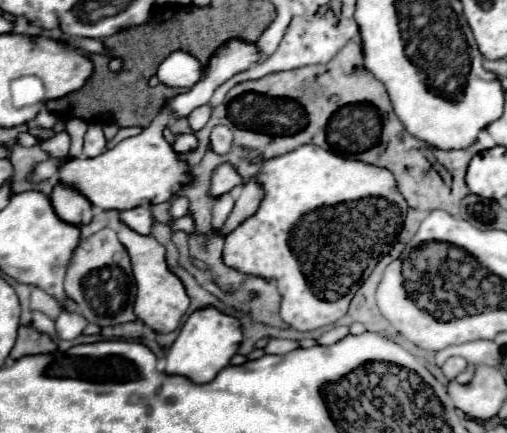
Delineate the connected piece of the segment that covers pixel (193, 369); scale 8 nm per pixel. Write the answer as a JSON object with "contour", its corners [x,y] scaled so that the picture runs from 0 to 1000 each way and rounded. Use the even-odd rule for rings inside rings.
{"contour":[[[418,707],[394,711],[371,730],[351,781],[331,804],[327,859],[367,868],[387,887],[414,882],[438,850],[454,841],[454,827],[469,813],[469,799],[477,794],[477,785],[481,785],[481,771],[477,771],[477,753],[469,734],[450,730]]]}

